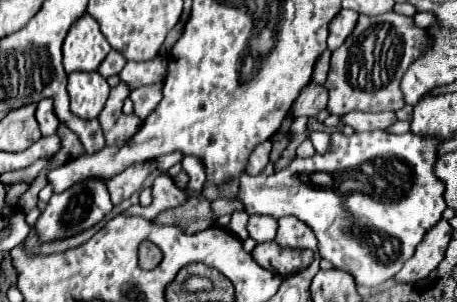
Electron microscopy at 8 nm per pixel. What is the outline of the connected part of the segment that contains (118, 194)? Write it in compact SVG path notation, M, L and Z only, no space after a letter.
M155 161L133 163L133 167L127 167L125 171L121 171L121 175L115 175L113 179L109 179L107 187L109 187L113 203L119 205L123 199L127 199L135 191L139 191L141 185L143 185L143 181L147 179L147 175L151 171L155 171L155 169L157 169Z

